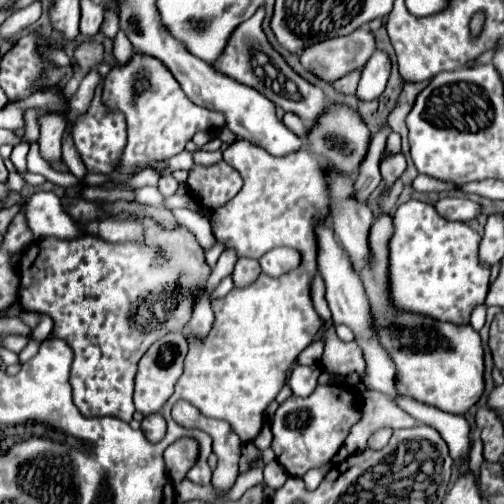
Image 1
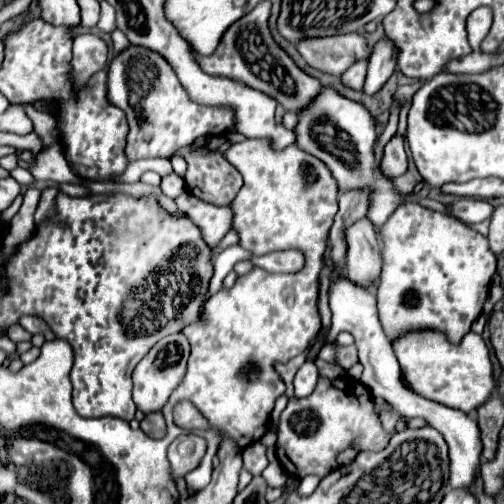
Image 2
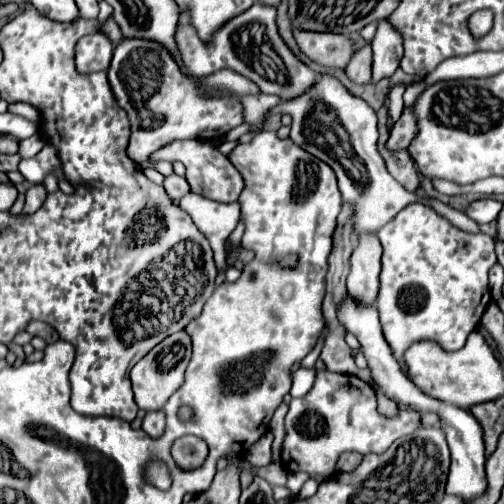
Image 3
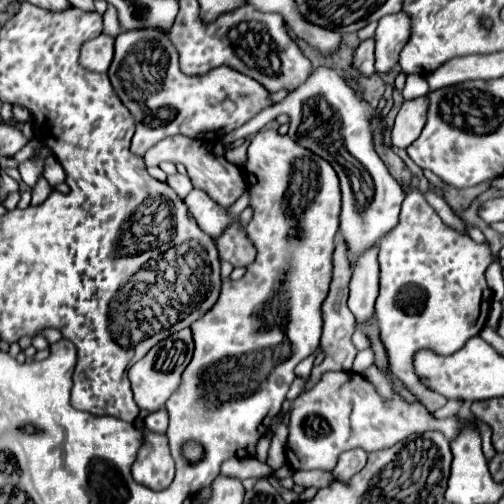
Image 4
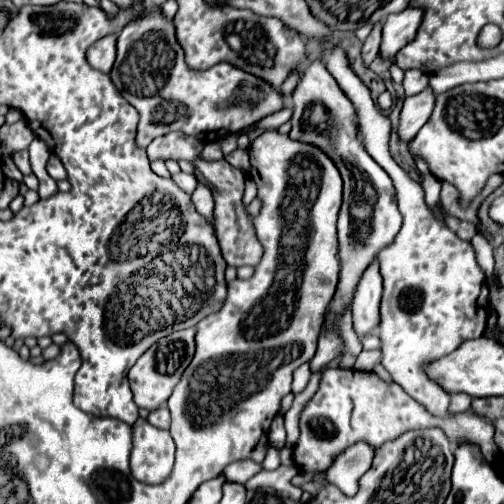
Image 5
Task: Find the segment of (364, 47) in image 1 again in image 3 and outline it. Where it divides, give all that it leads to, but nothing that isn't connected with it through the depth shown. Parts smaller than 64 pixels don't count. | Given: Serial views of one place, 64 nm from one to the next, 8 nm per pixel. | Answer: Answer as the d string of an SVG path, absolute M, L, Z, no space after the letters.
M294 32L300 50L324 66L346 66L352 56L352 40L342 34Z

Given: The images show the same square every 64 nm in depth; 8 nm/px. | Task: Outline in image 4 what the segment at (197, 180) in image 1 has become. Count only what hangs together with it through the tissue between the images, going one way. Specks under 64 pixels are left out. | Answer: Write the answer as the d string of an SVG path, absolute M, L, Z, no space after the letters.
M168 136L168 138L160 140L160 144L150 148L146 152L144 160L146 160L146 166L156 166L156 164L162 164L162 162L182 162L186 166L189 177L192 178L194 188L204 190L222 208L232 206L242 196L242 192L248 188L248 182L242 176L240 168L226 162L224 158L218 158L218 156L206 152L206 144L202 140L196 140L196 138Z

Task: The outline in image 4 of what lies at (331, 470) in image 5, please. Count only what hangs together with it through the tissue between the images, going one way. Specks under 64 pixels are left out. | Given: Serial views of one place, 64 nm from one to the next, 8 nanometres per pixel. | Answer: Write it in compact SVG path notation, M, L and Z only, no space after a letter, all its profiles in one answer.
M352 448L338 458L338 464L332 470L332 476L334 476L334 480L348 484L348 480L352 476L356 476L356 472L360 472L366 462L368 462L368 452L364 452L362 448Z

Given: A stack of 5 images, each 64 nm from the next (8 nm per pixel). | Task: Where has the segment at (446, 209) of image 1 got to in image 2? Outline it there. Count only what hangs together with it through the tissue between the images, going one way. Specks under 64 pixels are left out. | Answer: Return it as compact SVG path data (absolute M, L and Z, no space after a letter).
M462 198L458 202L454 202L450 206L452 216L456 216L458 220L462 220L464 224L476 224L476 222L484 222L490 220L494 206L486 200L476 200L476 198Z

